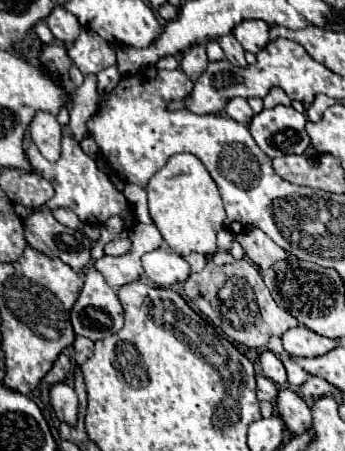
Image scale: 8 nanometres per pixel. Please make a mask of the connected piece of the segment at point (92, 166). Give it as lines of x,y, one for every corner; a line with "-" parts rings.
62,138
62,156
56,162
48,162
34,144
28,146
26,156
28,156
34,172
40,174
42,178
46,178
56,190
54,198
46,202
46,208
50,208
50,210
70,208
84,224
96,224
98,226
98,224
104,224
110,216
122,216
126,230
132,230
138,224
138,220
132,212
132,206
124,198
124,194
120,194
112,186
108,176
96,168
96,162
82,152
80,144
74,138

